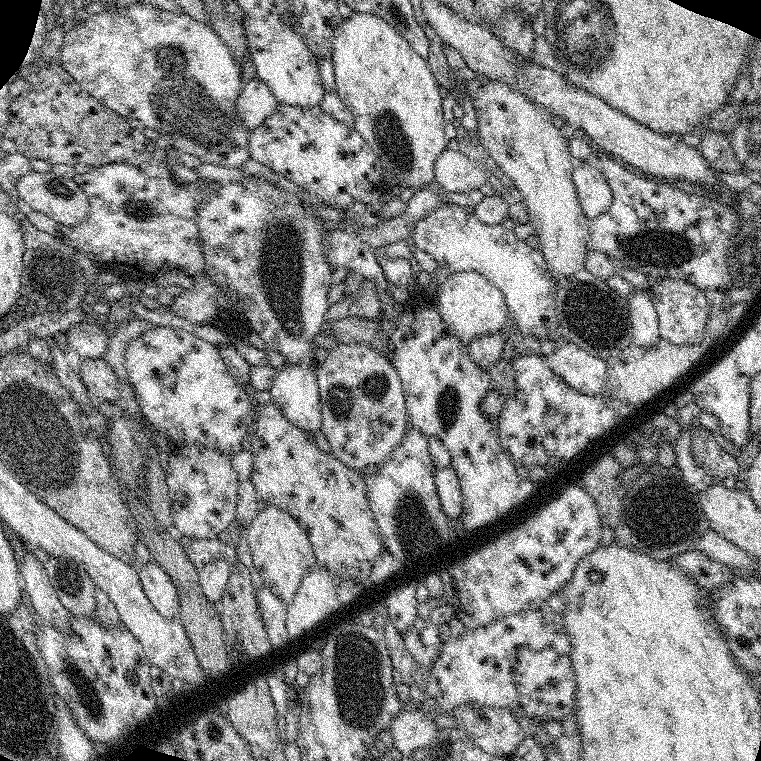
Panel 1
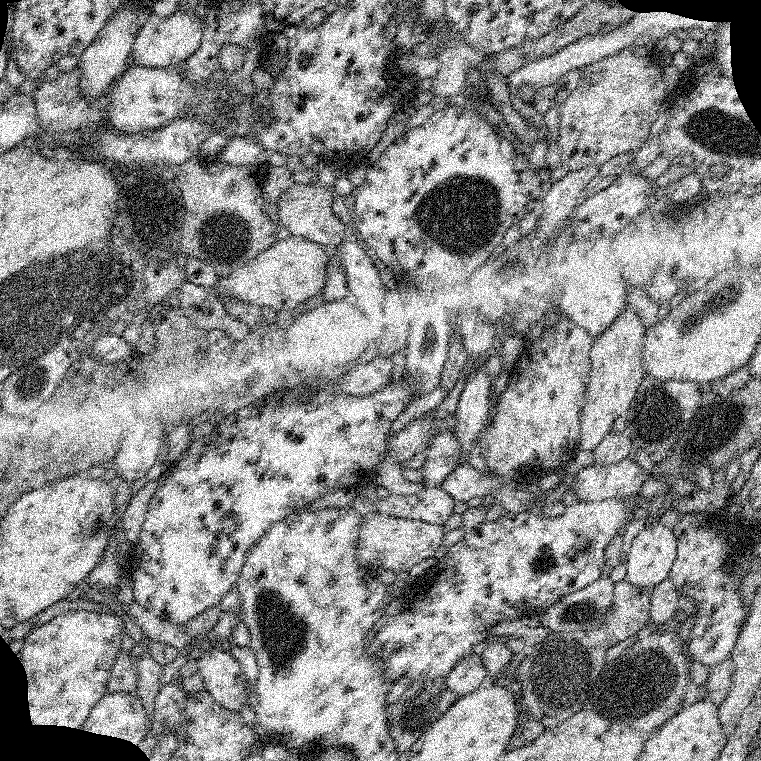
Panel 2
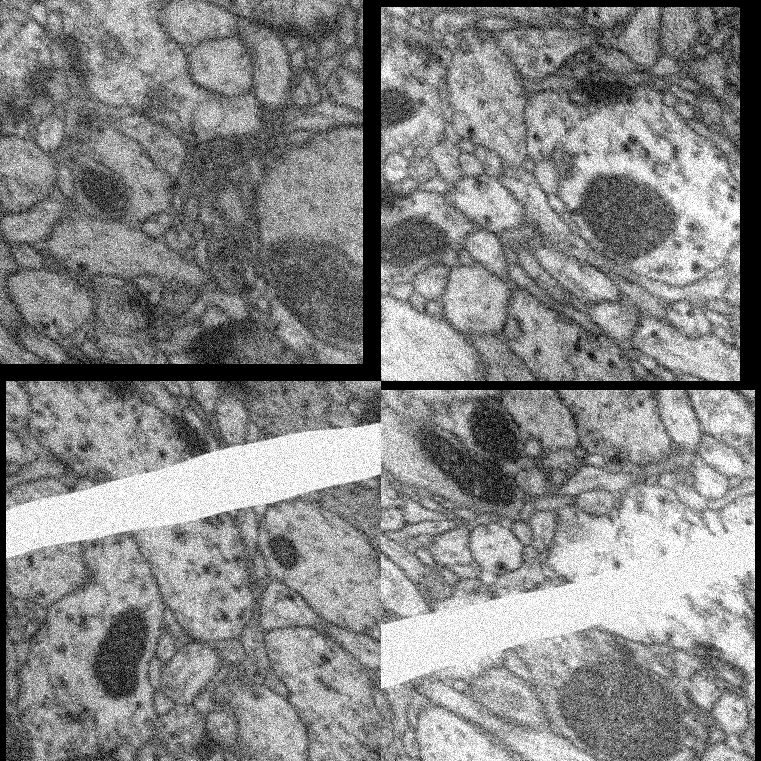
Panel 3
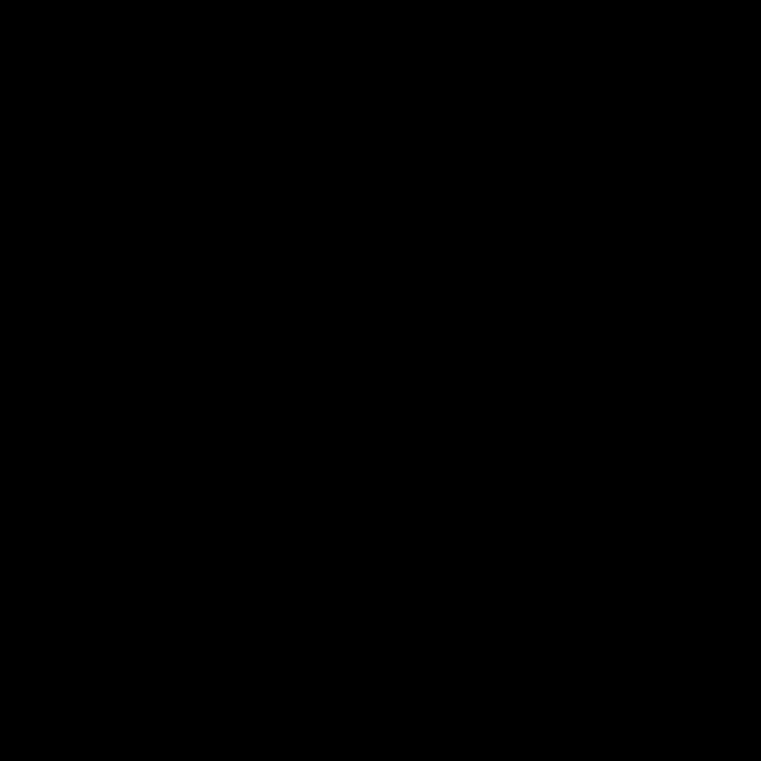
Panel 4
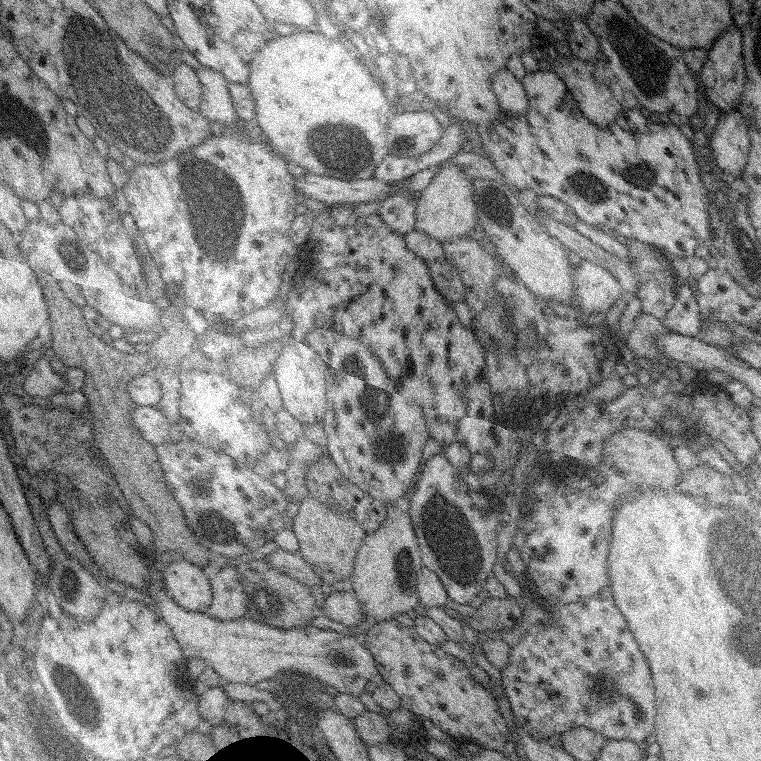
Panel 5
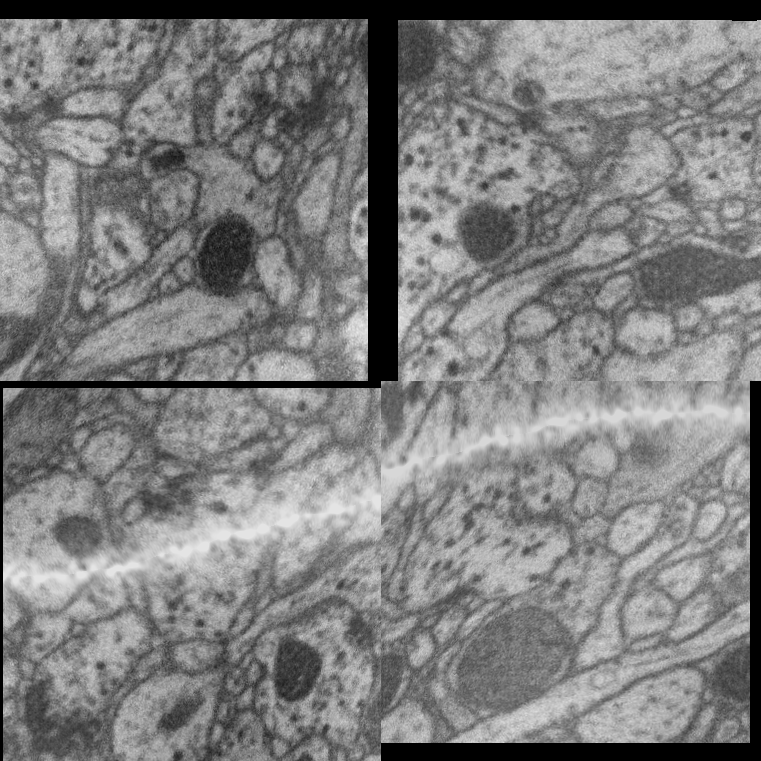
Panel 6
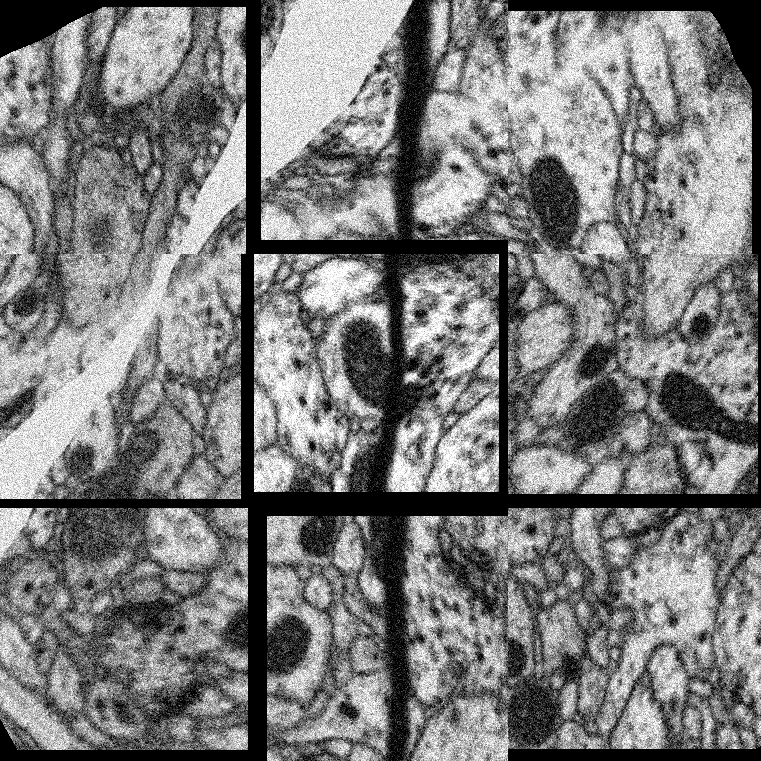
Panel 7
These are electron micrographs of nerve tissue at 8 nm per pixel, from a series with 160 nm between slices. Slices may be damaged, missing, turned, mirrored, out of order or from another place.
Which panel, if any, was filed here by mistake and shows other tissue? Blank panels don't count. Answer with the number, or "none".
none

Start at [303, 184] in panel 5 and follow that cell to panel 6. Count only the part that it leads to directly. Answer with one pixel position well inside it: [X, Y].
[212, 414]

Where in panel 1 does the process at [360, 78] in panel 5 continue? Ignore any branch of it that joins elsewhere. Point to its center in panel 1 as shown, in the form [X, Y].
[389, 90]

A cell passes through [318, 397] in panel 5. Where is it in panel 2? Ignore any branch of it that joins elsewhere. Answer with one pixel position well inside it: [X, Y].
[474, 412]

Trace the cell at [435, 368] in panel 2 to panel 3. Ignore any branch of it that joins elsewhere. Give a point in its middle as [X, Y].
[687, 318]

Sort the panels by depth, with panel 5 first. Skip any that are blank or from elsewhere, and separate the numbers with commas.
5, 7, 1, 6, 3, 2

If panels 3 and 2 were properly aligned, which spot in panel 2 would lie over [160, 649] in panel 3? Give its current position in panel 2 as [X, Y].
[244, 638]

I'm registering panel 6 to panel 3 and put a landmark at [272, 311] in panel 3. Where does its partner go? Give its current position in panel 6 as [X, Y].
[45, 367]

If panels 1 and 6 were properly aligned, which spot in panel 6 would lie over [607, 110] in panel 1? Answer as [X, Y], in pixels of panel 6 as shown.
[22, 317]

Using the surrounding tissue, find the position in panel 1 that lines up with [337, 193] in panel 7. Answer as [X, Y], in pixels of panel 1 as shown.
[202, 295]

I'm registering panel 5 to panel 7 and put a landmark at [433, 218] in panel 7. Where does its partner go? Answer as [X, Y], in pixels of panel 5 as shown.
[274, 254]

